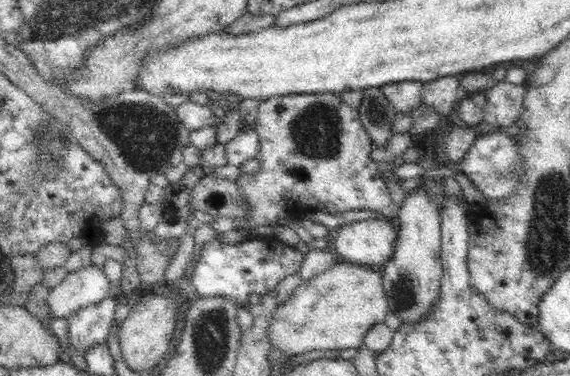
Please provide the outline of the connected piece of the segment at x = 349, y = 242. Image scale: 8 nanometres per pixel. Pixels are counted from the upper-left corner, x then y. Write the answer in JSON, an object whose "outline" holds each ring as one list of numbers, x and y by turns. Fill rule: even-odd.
{"outline":[[378,219,359,221,333,232,330,247,340,262,380,268,394,252,399,225]]}

